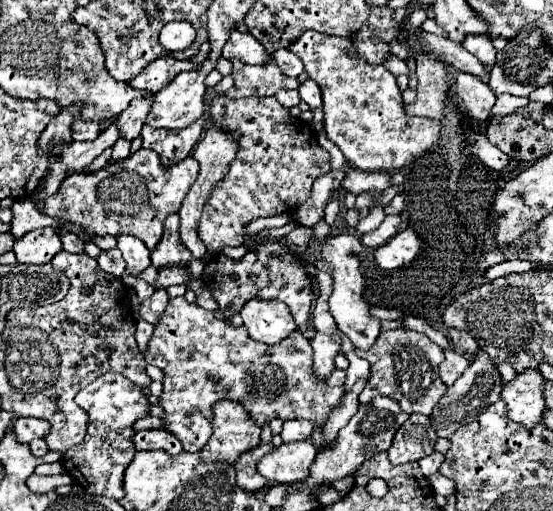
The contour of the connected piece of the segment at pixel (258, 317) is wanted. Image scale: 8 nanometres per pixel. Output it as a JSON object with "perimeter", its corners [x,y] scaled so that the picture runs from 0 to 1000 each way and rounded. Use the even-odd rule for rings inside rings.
{"perimeter":[[[452,587],[438,603],[438,622],[452,661],[477,673],[503,673],[535,646],[524,603],[506,587]]]}

